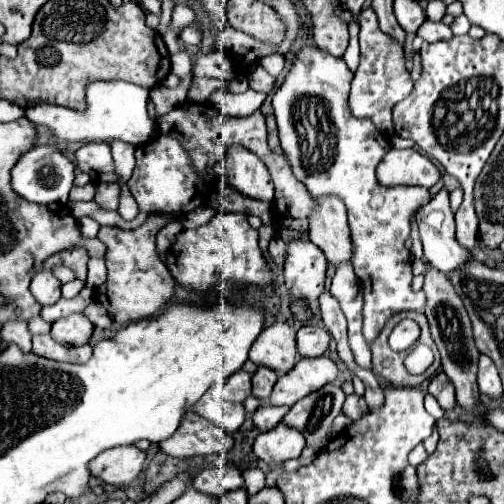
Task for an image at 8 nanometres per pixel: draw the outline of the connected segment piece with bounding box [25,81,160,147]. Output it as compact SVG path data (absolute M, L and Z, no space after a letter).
M94 81L88 85L88 109L72 111L60 105L36 105L26 109L25 117L32 123L50 127L62 141L112 141L122 139L132 145L142 145L158 135L156 123L146 111L150 89L126 81Z

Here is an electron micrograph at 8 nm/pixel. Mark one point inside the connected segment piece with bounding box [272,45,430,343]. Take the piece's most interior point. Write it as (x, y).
(333, 153)

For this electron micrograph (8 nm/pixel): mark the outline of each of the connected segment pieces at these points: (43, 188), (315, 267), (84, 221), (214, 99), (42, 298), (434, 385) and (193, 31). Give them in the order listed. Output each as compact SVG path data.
M36 145L30 153L24 153L20 157L20 161L16 163L16 167L12 169L12 189L20 197L24 197L24 199L28 199L32 203L66 203L72 185L74 185L72 163L66 157L60 157L60 151L54 145Z
M294 239L286 245L284 279L292 297L316 301L324 289L328 261L310 239Z
M82 217L82 219L78 221L78 227L80 227L80 233L82 233L84 237L88 237L88 239L94 239L96 233L98 233L98 229L100 229L100 225L98 225L94 219L90 219L90 217Z
M220 89L216 91L212 97L209 97L209 103L224 115L238 115L238 117L246 117L250 115L252 111L260 109L262 103L264 103L266 95L264 93L258 93L258 91L244 91L240 95L234 95L230 93L228 89Z
M40 269L30 283L30 291L36 297L40 305L52 305L60 299L60 287L62 283L54 277L50 269Z
M438 373L436 377L432 377L432 381L428 385L428 391L438 399L438 403L442 405L442 409L452 409L456 405L454 385L446 377L446 373Z
M186 27L180 33L180 39L184 45L198 45L202 41L202 31L198 27Z

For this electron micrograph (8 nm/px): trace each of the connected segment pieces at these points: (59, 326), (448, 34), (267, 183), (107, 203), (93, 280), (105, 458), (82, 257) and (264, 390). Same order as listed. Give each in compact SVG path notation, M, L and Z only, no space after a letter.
M70 313L68 317L62 317L52 323L52 337L60 343L68 345L84 345L90 341L94 331L94 325L84 313Z
M426 21L426 23L418 29L416 35L420 35L420 37L422 37L424 41L428 41L428 43L448 41L448 39L454 37L454 35L452 35L452 29L450 29L448 25L444 25L444 23L434 23L434 21Z
M232 145L232 149L228 149L226 153L224 165L228 171L228 183L234 189L252 199L260 201L274 199L274 185L268 167L256 157L256 153L240 145Z
M98 183L94 201L104 209L118 209L120 199L120 185L116 183Z
M92 257L88 261L88 279L86 279L86 287L88 289L96 289L106 281L106 261L102 257Z
M134 445L114 447L100 453L90 463L90 471L104 483L110 483L114 487L130 487L140 479L140 473L144 471L144 461L146 453Z
M72 247L72 249L64 249L52 257L48 257L48 261L44 263L46 267L54 267L58 263L70 267L76 277L86 279L86 261L88 261L88 251L84 247Z
M258 367L258 371L252 375L252 395L266 401L272 393L276 379L278 379L276 371L272 371L268 367Z

